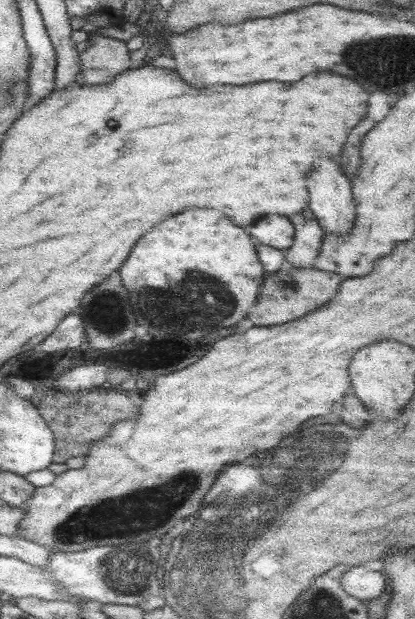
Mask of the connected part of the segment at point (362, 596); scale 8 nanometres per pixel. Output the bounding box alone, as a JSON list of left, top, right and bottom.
[341,565,387,601]

